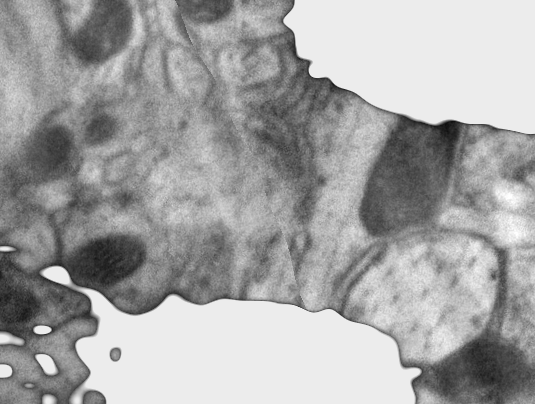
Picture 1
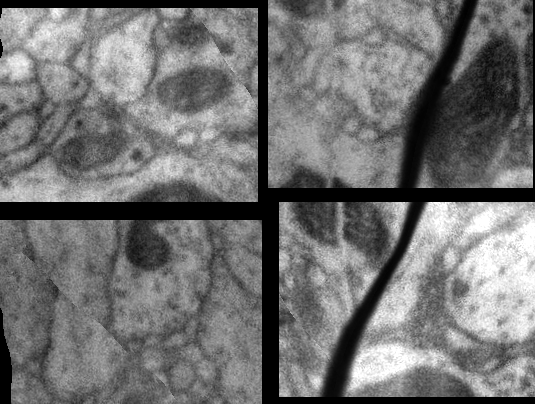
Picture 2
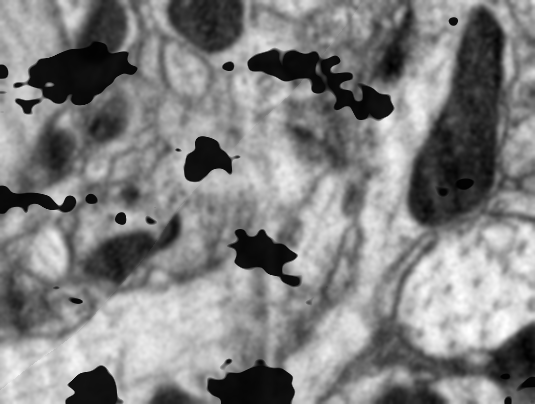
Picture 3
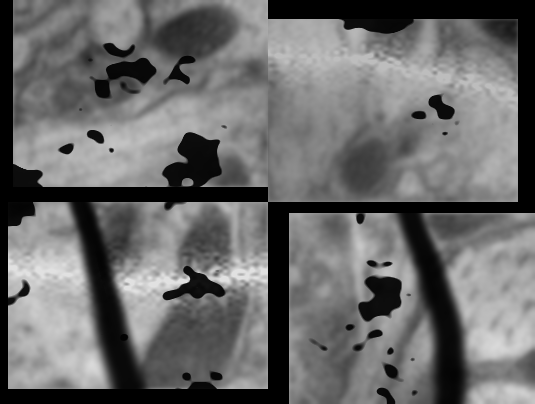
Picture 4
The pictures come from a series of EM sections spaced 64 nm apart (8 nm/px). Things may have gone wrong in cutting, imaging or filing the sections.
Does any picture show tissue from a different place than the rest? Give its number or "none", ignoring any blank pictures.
none

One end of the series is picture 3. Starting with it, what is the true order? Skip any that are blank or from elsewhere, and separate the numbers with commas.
3, 1, 4, 2

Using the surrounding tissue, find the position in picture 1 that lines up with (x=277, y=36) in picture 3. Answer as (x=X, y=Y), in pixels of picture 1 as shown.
(x=266, y=13)

